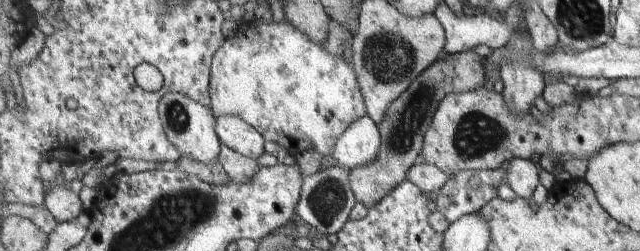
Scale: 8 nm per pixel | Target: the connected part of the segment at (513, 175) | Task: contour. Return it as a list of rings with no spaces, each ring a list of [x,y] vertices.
[[[516,158],[510,161],[509,169],[509,183],[508,185],[521,198],[530,200],[536,187],[540,185],[538,179],[539,166],[534,164],[530,158]]]

